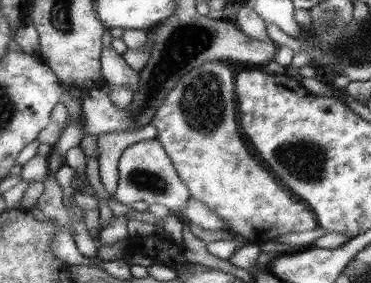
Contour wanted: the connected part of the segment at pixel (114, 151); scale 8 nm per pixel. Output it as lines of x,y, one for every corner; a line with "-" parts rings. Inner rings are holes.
148,123
140,129
129,132
110,132
96,136
95,153
97,153
99,177
110,197
113,197
113,191
117,186
117,161
122,151
134,142
155,139
155,135
156,130

